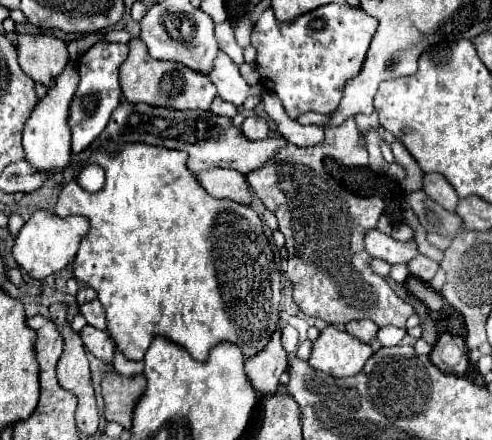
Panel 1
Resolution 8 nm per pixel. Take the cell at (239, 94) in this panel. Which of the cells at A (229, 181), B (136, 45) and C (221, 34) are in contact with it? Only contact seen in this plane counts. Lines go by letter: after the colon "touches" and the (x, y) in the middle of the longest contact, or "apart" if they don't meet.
A: apart
B: touches (213, 84)
C: touches (229, 57)

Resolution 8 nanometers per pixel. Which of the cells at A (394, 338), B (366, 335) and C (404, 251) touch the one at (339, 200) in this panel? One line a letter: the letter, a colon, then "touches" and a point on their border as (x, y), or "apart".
A: touches (392, 326)
B: touches (362, 319)
C: touches (363, 242)

